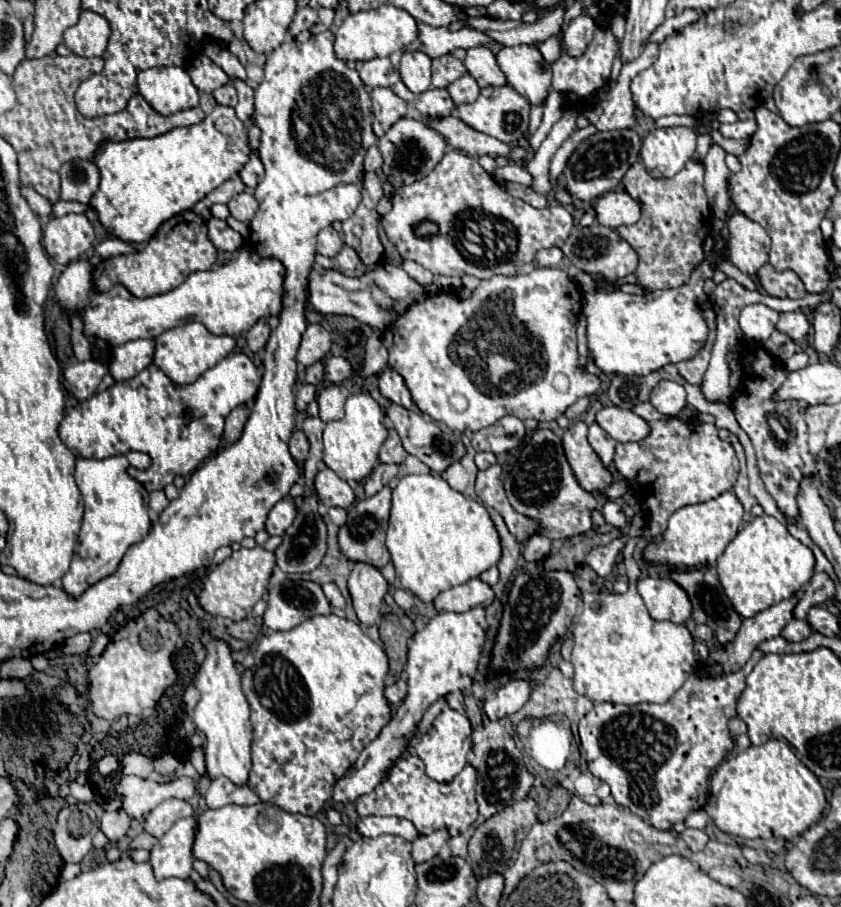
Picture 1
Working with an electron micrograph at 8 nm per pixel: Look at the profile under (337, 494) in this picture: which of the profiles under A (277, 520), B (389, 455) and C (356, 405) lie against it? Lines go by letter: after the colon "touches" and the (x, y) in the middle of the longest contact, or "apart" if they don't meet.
A: apart
B: apart
C: touches (336, 473)

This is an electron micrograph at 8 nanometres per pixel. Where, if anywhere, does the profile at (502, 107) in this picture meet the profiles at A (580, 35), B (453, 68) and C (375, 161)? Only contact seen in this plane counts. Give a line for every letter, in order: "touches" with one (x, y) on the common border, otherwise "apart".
A: apart
B: apart
C: apart

